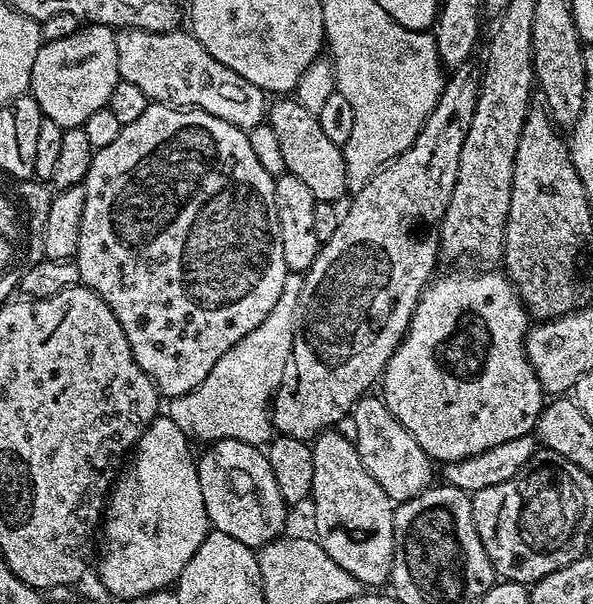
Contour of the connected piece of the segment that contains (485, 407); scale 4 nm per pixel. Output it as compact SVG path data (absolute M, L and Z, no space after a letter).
M504 272L497 273L453 273L450 277L441 277L430 280L425 290L421 292L420 299L409 321L409 330L405 332L405 338L397 345L397 350L391 355L391 359L385 365L383 374L383 385L385 381L385 393L383 400L385 406L415 435L419 447L437 463L446 461L458 461L467 459L471 455L479 455L491 447L499 447L499 443L507 443L507 439L519 439L528 437L536 430L537 418L541 415L543 408L543 390L531 363L525 357L525 334L531 328L531 317L517 290L513 288L513 282L505 276Z

